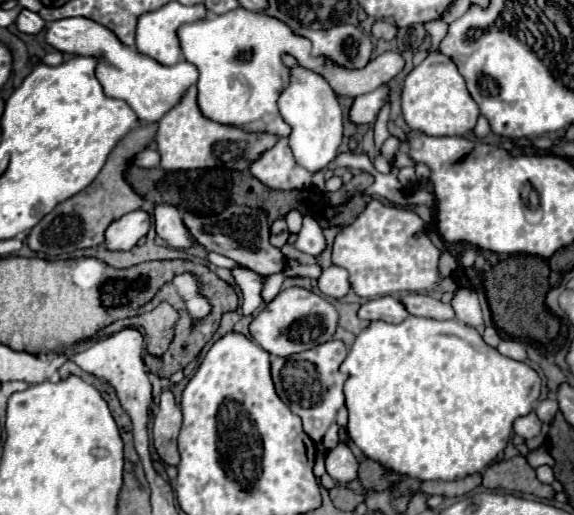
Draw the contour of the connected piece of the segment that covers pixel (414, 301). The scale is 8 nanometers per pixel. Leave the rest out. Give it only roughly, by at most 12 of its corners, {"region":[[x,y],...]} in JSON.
{"region":[[429,295],[399,297],[411,315],[453,319],[453,307]]}

